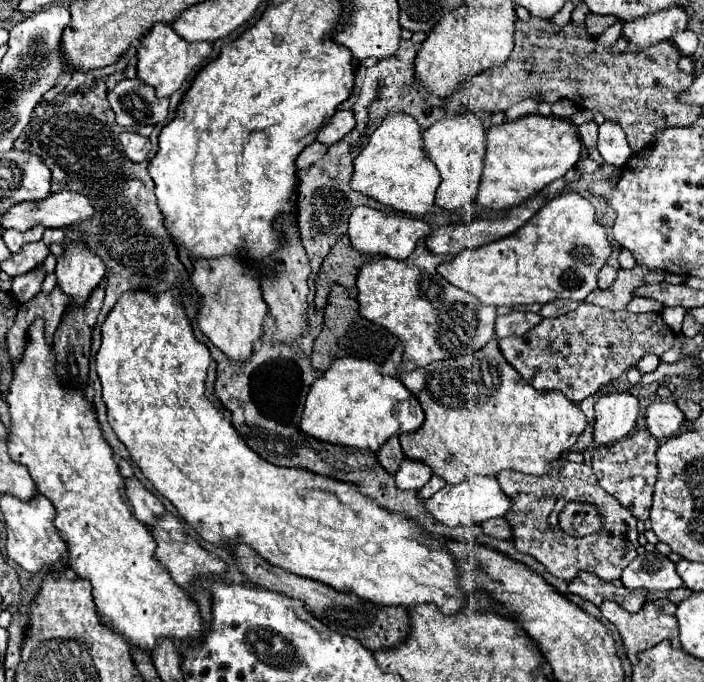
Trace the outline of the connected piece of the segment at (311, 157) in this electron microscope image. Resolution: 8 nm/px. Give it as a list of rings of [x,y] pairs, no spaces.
[[[313,142],[309,144],[299,156],[297,156],[297,166],[299,168],[309,168],[313,162],[317,162],[319,158],[323,158],[327,152],[327,146],[321,142]]]

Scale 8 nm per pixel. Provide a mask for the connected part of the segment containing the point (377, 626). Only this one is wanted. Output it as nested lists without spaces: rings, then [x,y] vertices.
[[[231,544],[231,552],[235,558],[235,564],[239,568],[239,572],[253,584],[267,588],[267,590],[277,590],[289,598],[297,598],[305,604],[305,608],[323,624],[327,624],[331,630],[351,636],[355,640],[359,640],[367,650],[381,650],[381,648],[393,648],[399,642],[405,640],[407,632],[409,632],[409,614],[403,606],[381,606],[381,604],[373,604],[367,600],[361,600],[359,596],[351,594],[351,592],[337,592],[331,586],[311,580],[311,578],[303,578],[297,574],[291,574],[279,566],[267,564],[267,560],[263,560],[259,554],[255,554],[251,548],[247,548],[245,544]]]

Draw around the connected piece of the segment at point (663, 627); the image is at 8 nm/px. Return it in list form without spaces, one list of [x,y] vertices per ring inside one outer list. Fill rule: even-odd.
[[[605,600],[601,606],[601,612],[603,616],[617,626],[617,630],[621,632],[623,636],[623,646],[625,646],[625,652],[627,652],[627,658],[631,660],[631,664],[637,664],[637,652],[641,650],[647,650],[663,640],[669,640],[673,644],[673,648],[681,648],[681,642],[679,642],[679,626],[677,626],[677,618],[675,618],[675,610],[677,606],[671,602],[671,600],[655,600],[655,602],[647,602],[639,612],[635,614],[629,614],[627,610],[623,610],[619,604],[611,602],[611,600]]]

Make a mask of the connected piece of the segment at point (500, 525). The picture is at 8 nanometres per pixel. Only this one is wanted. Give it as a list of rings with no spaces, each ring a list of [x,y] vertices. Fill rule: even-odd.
[[[491,518],[491,520],[487,520],[487,522],[481,524],[481,530],[487,536],[501,538],[501,540],[511,540],[511,526],[507,524],[505,518]]]

